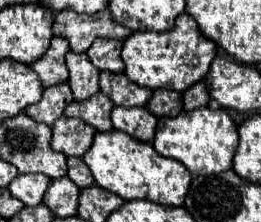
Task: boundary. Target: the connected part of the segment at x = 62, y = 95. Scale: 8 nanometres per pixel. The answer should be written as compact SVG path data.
M68 83L62 85L52 85L48 89L44 89L44 95L38 103L34 103L32 107L26 107L26 115L36 119L38 123L46 123L46 125L54 125L56 119L62 117L64 109L68 103L72 103L72 91Z

